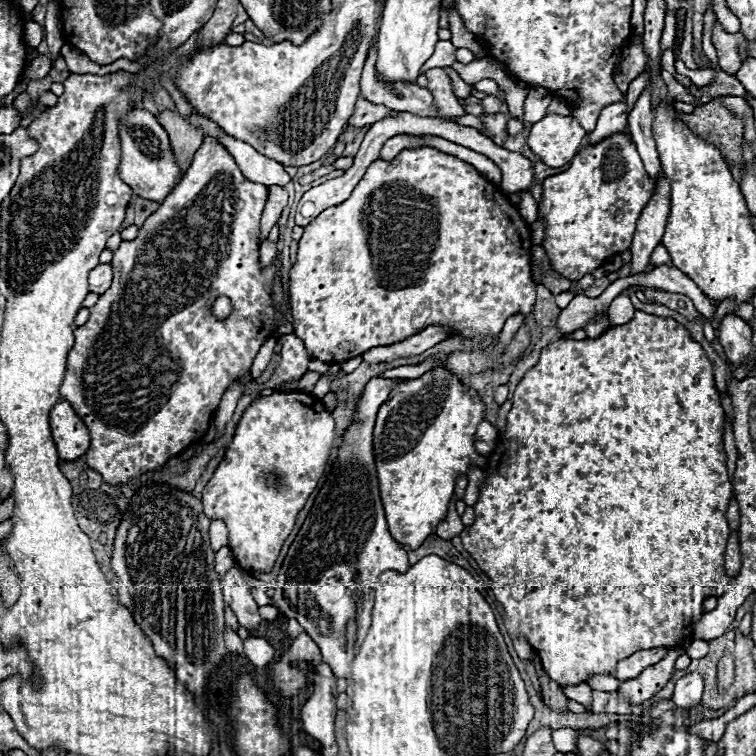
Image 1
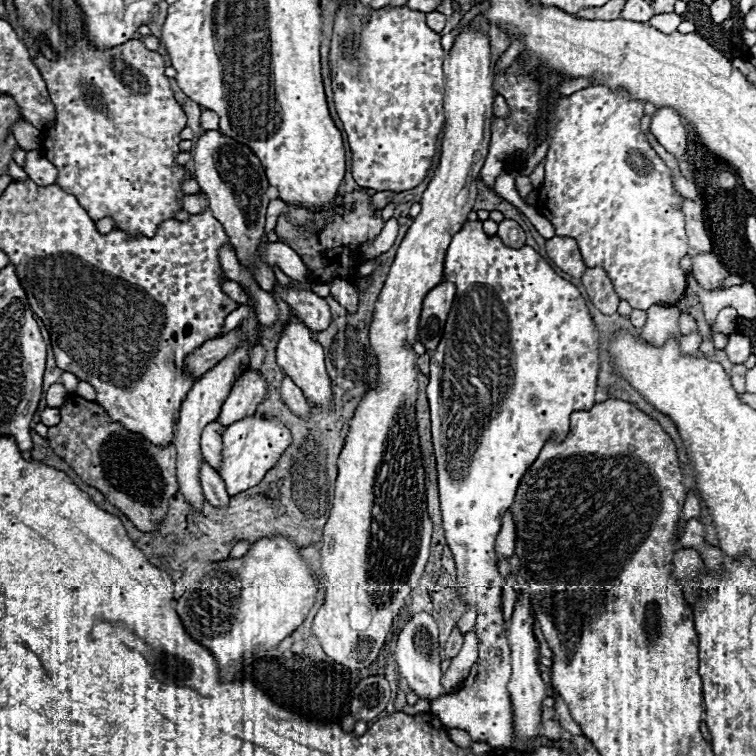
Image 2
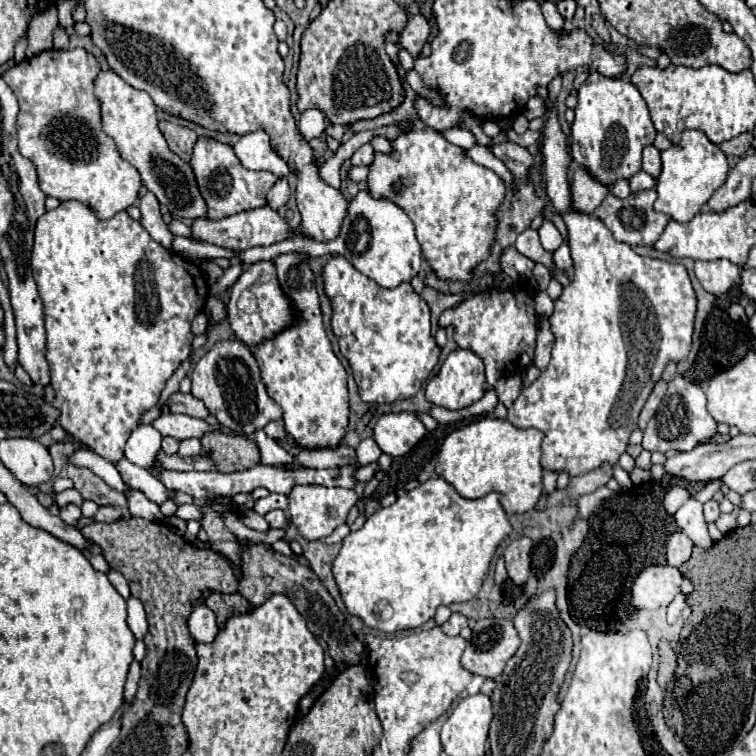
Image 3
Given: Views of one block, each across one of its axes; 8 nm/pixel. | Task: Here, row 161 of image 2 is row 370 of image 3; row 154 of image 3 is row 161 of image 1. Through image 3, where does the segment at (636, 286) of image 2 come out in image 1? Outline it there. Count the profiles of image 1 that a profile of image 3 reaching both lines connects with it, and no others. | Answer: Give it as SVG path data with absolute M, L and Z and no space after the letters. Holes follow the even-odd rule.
M548 114L530 128L528 146L550 168L568 164L582 148L584 128L572 116Z

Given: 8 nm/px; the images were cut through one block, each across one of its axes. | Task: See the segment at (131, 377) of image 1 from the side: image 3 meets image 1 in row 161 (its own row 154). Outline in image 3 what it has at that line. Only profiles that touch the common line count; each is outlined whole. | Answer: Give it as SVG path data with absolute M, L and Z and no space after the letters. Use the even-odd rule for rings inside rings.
M198 138L190 166L196 174L200 194L206 200L206 206L208 206L206 218L208 220L222 220L226 216L232 216L232 214L238 214L244 210L254 210L254 208L266 206L266 194L278 182L278 176L272 172L246 170L240 164L240 160L236 158L232 146L220 144L216 140L208 140L208 138Z

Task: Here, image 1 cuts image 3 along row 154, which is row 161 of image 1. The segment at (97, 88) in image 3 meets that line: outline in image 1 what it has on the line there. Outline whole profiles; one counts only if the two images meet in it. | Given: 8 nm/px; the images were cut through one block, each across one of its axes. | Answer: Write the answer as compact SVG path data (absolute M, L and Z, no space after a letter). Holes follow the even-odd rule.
M134 108L126 114L126 124L124 124L124 118L122 118L120 144L122 144L120 178L124 182L128 182L128 186L132 186L132 190L134 190L134 194L138 194L140 198L162 204L180 180L180 166L174 158L166 130L160 126L156 116L152 116L146 110Z

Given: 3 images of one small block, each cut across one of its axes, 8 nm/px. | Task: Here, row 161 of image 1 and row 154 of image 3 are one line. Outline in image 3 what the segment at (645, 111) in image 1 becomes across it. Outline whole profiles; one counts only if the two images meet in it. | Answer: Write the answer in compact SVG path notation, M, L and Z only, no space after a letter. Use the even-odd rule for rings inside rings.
M646 146L642 152L642 170L648 172L652 178L656 178L660 174L660 152L654 146Z

